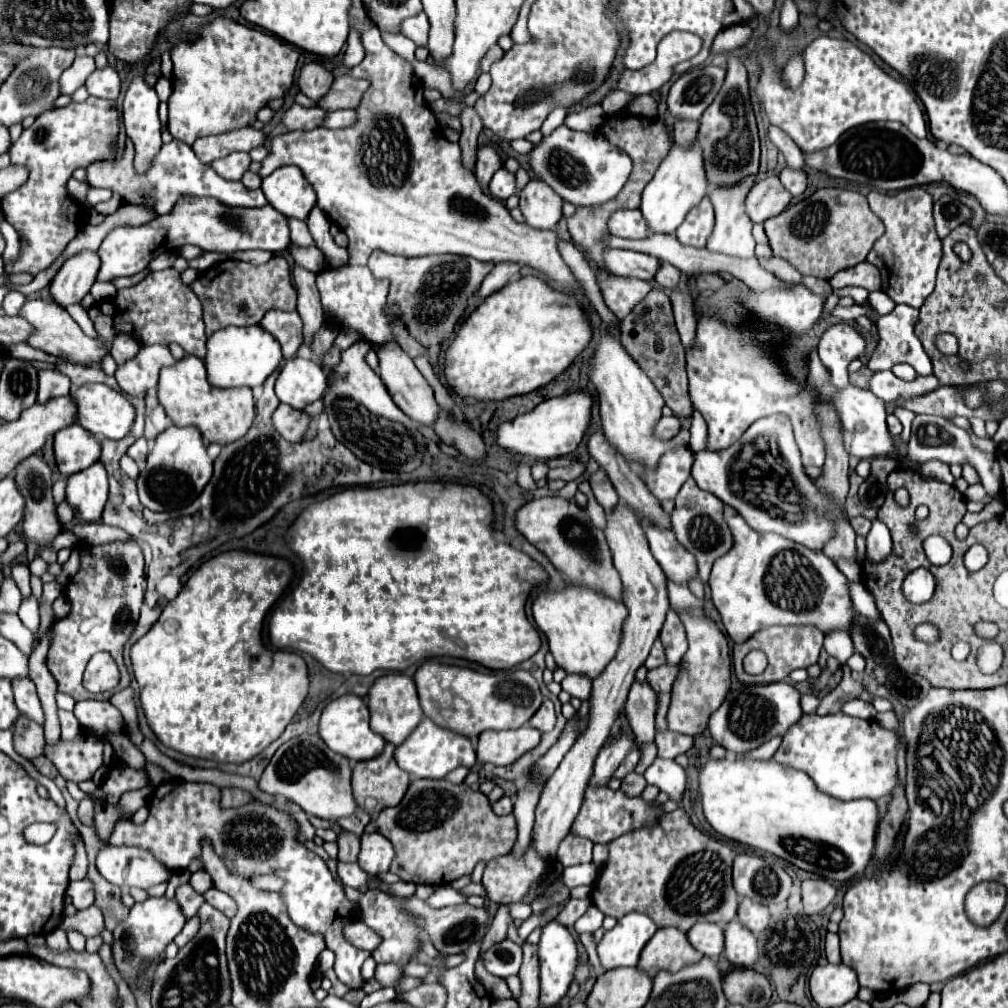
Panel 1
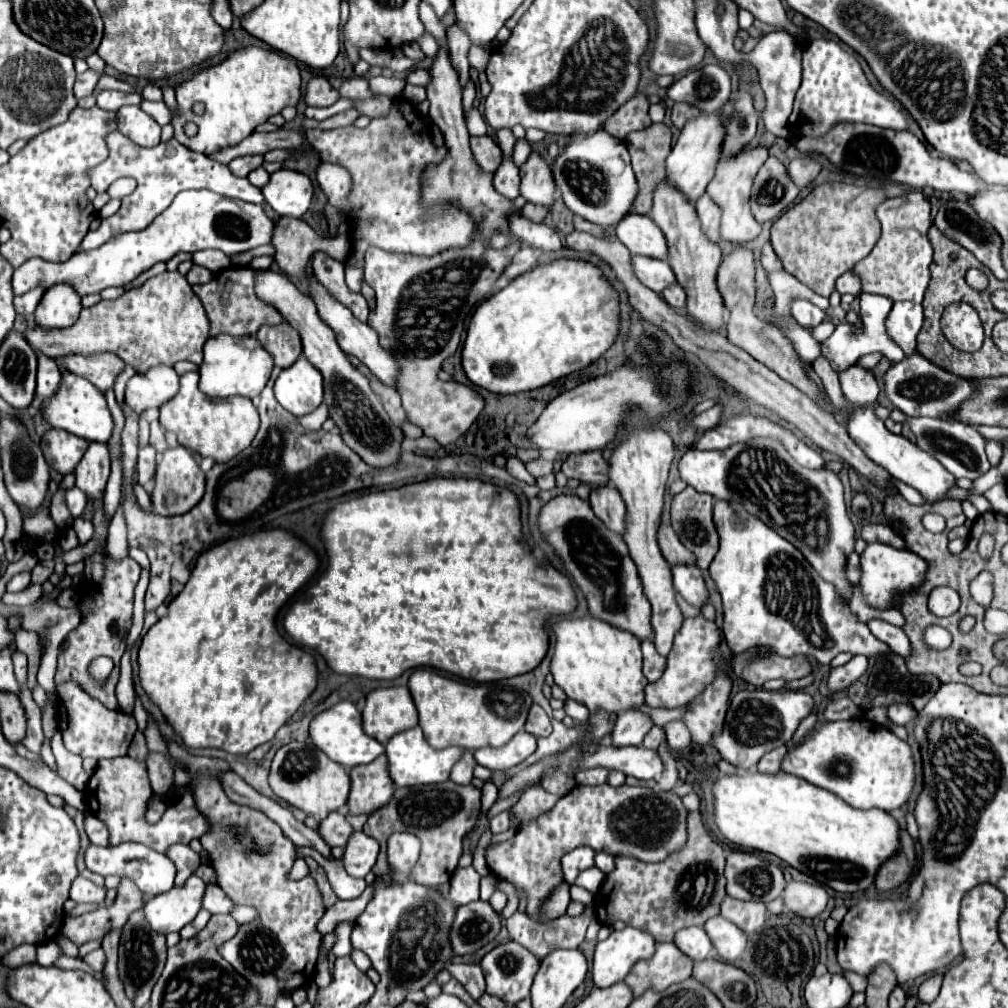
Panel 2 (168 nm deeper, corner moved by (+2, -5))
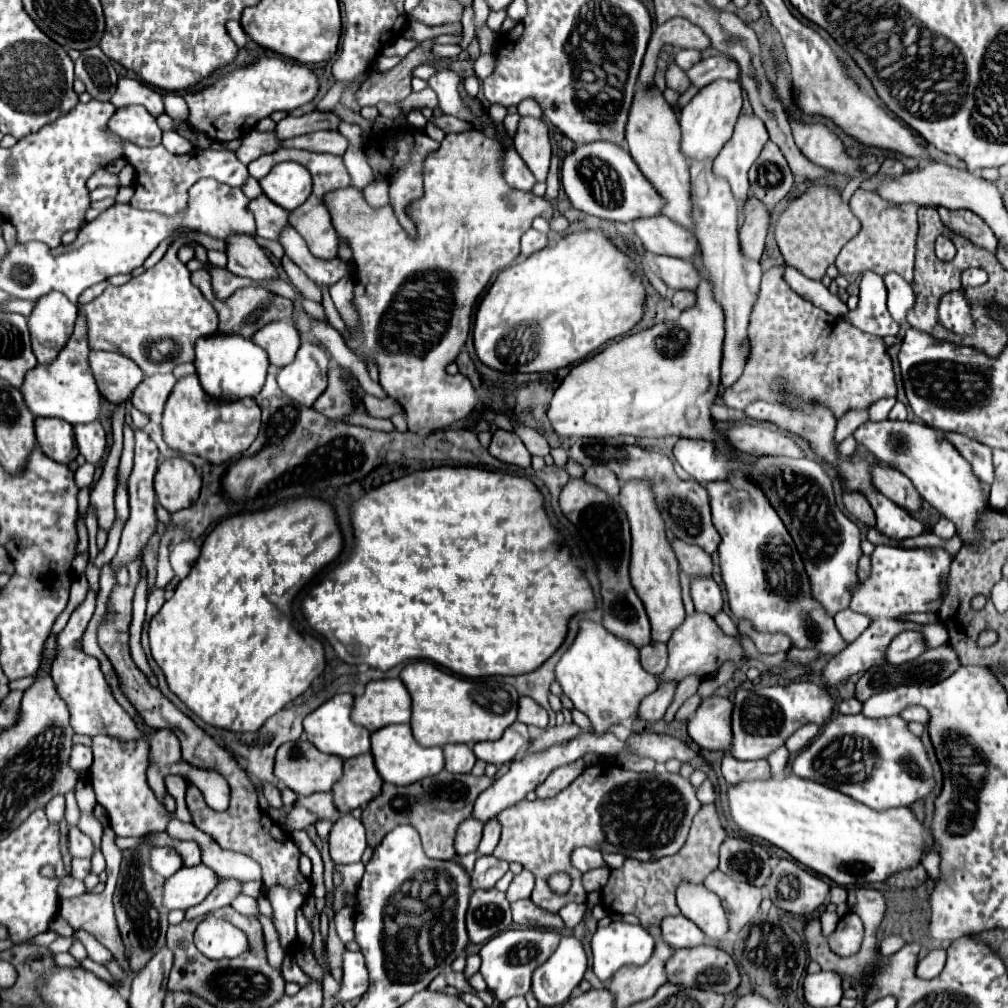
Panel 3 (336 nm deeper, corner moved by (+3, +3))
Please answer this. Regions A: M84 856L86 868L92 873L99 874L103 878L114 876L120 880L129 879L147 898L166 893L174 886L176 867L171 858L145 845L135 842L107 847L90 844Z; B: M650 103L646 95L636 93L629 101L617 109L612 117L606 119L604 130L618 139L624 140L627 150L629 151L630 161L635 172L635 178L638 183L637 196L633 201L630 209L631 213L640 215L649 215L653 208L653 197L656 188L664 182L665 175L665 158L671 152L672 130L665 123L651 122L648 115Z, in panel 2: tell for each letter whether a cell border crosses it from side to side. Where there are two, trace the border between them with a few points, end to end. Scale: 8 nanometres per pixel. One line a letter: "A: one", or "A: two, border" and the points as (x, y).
A: one
B: two, border (652, 123), (643, 129), (631, 130), (624, 139)

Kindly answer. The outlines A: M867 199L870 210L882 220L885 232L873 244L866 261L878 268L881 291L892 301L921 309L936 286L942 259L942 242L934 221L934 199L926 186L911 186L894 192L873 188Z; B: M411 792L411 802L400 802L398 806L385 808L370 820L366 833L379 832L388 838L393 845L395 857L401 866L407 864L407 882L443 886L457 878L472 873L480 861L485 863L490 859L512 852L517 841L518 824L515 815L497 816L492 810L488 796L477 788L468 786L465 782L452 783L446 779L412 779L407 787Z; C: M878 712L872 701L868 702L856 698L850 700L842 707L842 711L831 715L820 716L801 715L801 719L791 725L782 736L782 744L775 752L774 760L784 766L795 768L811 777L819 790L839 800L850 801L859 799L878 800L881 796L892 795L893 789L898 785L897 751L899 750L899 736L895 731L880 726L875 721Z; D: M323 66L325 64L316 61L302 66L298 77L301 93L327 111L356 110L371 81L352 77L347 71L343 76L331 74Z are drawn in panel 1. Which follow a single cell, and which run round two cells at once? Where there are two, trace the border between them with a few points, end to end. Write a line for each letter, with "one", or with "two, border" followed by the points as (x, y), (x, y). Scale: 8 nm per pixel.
A: one
B: one
C: two, border (841, 711), (853, 716), (873, 719)
D: two, border (336, 75), (328, 91), (316, 102)

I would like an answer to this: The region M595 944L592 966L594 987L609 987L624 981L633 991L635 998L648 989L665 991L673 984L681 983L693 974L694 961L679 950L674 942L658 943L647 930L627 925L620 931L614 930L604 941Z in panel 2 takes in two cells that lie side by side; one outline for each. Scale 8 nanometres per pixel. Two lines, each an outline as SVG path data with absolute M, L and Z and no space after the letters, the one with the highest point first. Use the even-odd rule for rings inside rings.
M627 925L594 944L592 981L594 987L605 988L624 981L638 961L651 958L655 953L656 941L647 930Z
M656 942L654 955L635 963L624 982L636 998L648 989L665 991L667 987L689 979L693 966L693 959L680 951L674 942Z

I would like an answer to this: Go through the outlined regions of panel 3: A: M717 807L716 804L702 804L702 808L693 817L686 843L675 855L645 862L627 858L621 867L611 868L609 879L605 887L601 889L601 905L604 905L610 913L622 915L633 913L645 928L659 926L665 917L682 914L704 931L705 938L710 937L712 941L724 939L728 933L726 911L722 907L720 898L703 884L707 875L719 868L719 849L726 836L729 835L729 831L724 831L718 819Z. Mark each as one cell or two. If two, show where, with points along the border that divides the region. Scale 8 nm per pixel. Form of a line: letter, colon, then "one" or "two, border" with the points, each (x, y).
A: two, border (702, 884), (700, 882), (682, 881), (676, 887), (674, 893), (675, 900), (681, 913)

